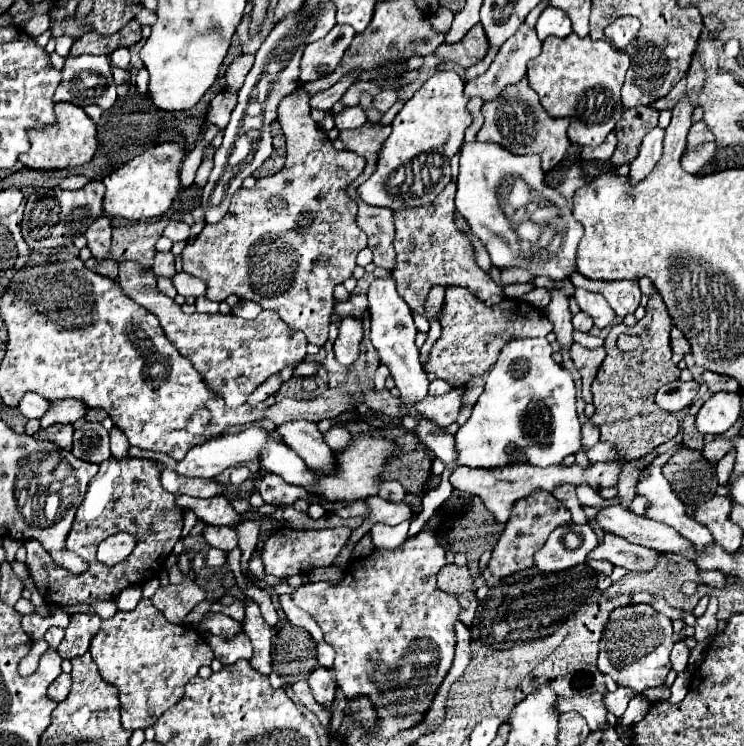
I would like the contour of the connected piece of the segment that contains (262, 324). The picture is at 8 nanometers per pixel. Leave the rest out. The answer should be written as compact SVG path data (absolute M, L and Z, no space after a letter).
M120 262L120 286L124 294L148 308L158 316L160 326L166 336L172 338L172 344L182 356L186 356L194 368L204 376L204 382L212 392L222 394L226 408L238 408L246 404L248 396L266 382L272 374L280 372L284 366L294 364L306 356L306 336L288 328L288 324L276 316L272 310L262 310L256 320L244 320L234 314L184 314L180 306L162 294L152 280L154 272L140 266L138 262Z

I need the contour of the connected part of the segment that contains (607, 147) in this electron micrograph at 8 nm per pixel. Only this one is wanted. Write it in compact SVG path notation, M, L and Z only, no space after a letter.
M610 132L608 138L604 140L604 144L600 144L600 146L596 146L596 148L592 148L592 146L584 148L584 150L582 150L582 158L584 158L584 160L610 160L612 154L614 154L614 150L616 150L616 144L618 144L616 134Z

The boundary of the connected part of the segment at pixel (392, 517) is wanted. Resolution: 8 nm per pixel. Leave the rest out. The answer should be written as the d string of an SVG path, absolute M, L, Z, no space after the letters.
M376 496L376 498L372 498L372 500L366 500L366 504L368 504L368 508L370 508L370 514L364 518L364 524L354 530L354 534L352 534L354 544L356 544L364 534L368 534L370 528L372 528L376 522L384 522L384 524L388 524L388 526L396 526L396 524L412 518L412 510L410 510L410 506L404 504L404 502L386 502L386 500L382 500L380 496Z

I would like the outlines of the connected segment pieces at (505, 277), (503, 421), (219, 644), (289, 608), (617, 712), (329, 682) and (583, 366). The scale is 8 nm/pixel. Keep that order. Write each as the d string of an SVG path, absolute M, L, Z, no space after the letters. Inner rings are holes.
M504 268L502 270L502 284L518 284L518 282L532 282L534 274L520 268Z
M510 340L500 356L494 368L488 374L484 392L480 394L472 416L466 424L460 426L456 432L456 452L458 458L452 466L448 466L448 472L452 472L458 466L468 468L500 468L508 464L532 464L532 466L554 466L560 464L566 456L576 454L584 450L588 460L594 462L616 462L620 470L630 462L624 456L618 454L616 446L610 442L598 442L594 448L582 446L582 432L580 422L576 414L576 386L572 374L556 364L552 360L552 346L548 340ZM540 408L548 408L548 442L546 444L534 444L523 431L522 420L530 418L530 414ZM514 444L520 454L512 456L508 452L508 446Z
M246 634L234 636L232 640L220 640L218 636L208 636L208 644L214 650L214 656L222 664L234 664L240 658L252 658L252 644Z
M282 594L282 596L280 596L280 606L282 606L282 610L284 610L286 618L288 618L294 626L306 628L306 630L310 632L310 636L312 636L316 642L324 640L324 638L322 638L322 630L320 630L318 622L316 622L308 612L304 612L304 610L300 610L296 604L292 604L290 594Z
M618 688L618 690L614 690L614 692L608 692L608 694L606 694L606 708L608 708L614 716L620 718L620 716L624 714L630 698L634 698L636 694L638 694L638 692L628 690L628 688Z
M316 668L316 670L310 674L308 684L310 684L310 690L312 690L314 700L316 700L320 706L330 708L332 702L334 702L334 690L336 690L334 672L328 672L326 668Z
M572 344L572 348L570 348L570 358L572 358L574 366L576 366L576 368L580 370L580 374L582 374L582 382L584 382L584 386L582 386L582 398L584 398L584 402L592 402L590 386L592 386L596 374L598 374L600 364L602 364L604 358L606 358L606 350L604 350L604 346L594 348L594 350L588 350L588 348L580 346L580 344Z

